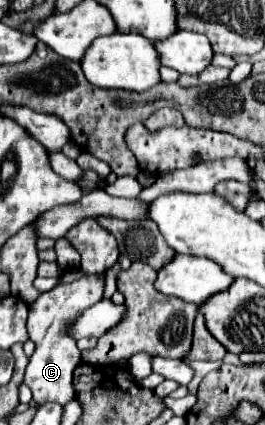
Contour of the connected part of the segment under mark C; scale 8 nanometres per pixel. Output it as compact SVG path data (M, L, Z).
M86 275L74 283L58 285L38 297L34 305L30 305L28 315L28 337L36 343L36 349L30 357L30 363L26 367L24 383L30 387L32 397L36 403L60 403L66 405L74 399L72 389L72 371L82 361L80 349L76 347L76 341L66 333L70 327L70 319L82 315L88 305L94 305L102 299L104 293L104 277L102 275Z

